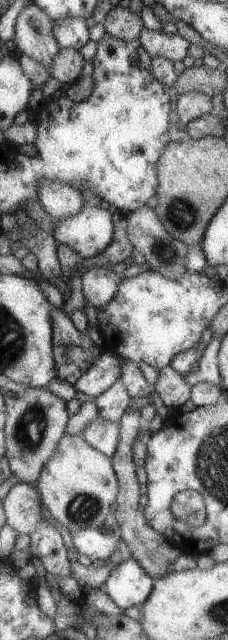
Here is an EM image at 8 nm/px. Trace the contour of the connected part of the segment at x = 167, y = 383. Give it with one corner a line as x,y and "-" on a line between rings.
169,365
158,369
158,379
154,384
156,392
166,407
179,408
192,398
192,386

